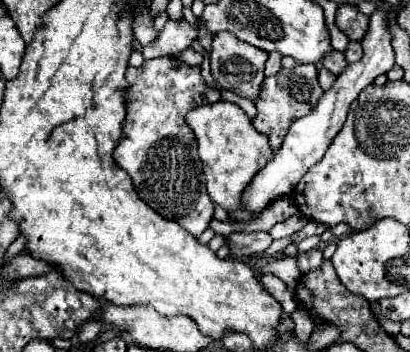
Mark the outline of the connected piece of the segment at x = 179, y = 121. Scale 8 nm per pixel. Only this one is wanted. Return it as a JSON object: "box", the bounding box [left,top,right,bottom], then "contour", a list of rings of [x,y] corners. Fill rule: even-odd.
{"box":[114,57,220,237],"contour":[[[158,57],[144,61],[142,67],[128,67],[126,81],[124,133],[114,151],[114,161],[132,177],[146,205],[198,237],[208,229],[214,203],[206,193],[198,143],[186,123],[186,113],[198,105],[216,103],[220,91],[204,83],[200,67],[190,67],[178,57]]]}

